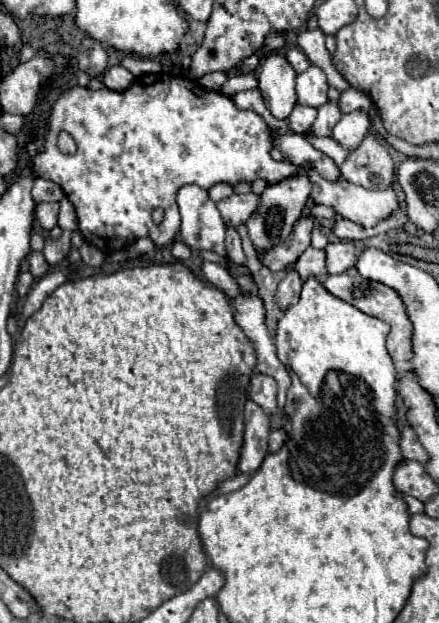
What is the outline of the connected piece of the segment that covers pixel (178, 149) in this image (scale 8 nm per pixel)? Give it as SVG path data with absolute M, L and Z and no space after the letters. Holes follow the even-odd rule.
M154 73L154 75L138 77L126 91L112 91L112 89L92 91L78 85L64 91L50 111L44 149L34 157L34 171L38 177L50 179L64 189L70 203L76 207L78 229L82 237L106 255L126 249L140 237L150 237L156 247L172 245L180 229L176 191L188 183L210 189L216 183L236 185L240 181L252 183L256 179L264 179L268 185L272 185L292 175L306 173L312 181L314 203L328 205L344 219L350 219L364 227L374 227L382 219L390 217L392 211L398 207L398 197L392 187L384 191L372 191L372 189L350 185L350 181L346 179L332 183L326 181L324 177L318 177L314 169L304 169L284 161L280 163L274 161L270 157L272 147L274 145L270 145L270 127L258 113L238 109L230 97L218 91L208 91L198 81L194 83L184 75ZM60 131L72 133L76 141L74 155L62 155L58 151L56 137ZM156 207L164 209L164 221L160 225L152 221L152 211Z

